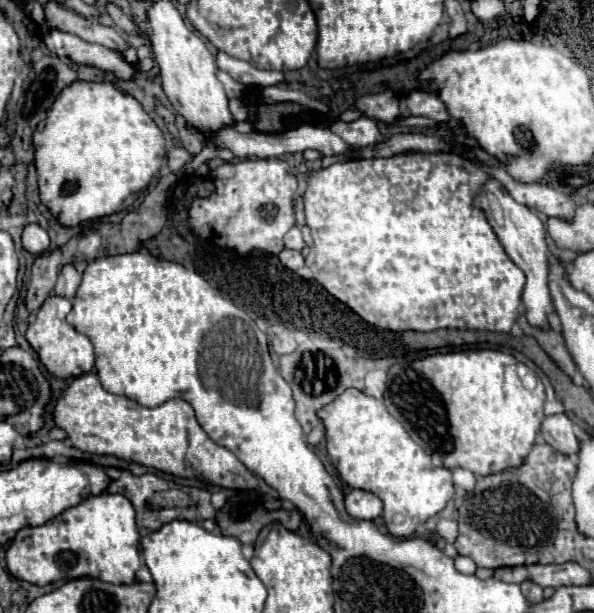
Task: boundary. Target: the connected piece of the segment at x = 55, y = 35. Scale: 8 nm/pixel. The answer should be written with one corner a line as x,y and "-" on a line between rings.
52,29
50,33
44,35
44,43
58,57
68,57
70,61
78,65
88,65
88,67
96,67
102,71
110,71
118,79
124,79
124,81
132,81
136,77
136,69
128,61
124,61
122,55
118,55
116,51
104,45
86,43
84,39
72,33

